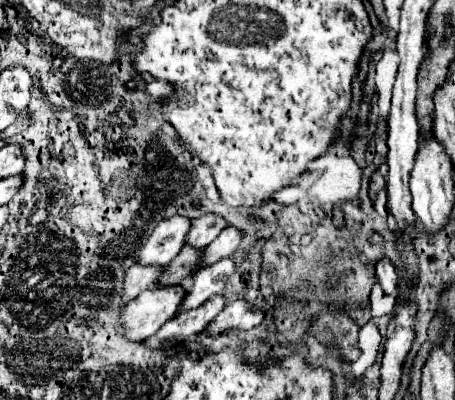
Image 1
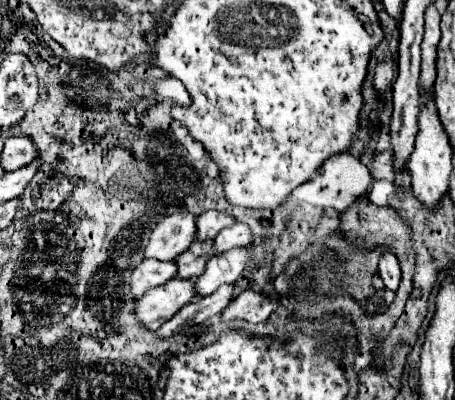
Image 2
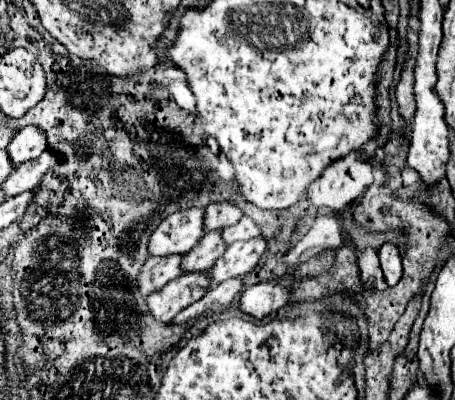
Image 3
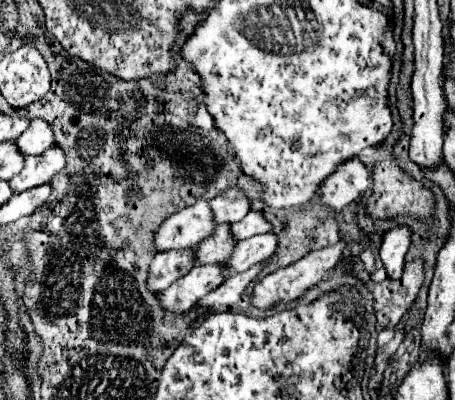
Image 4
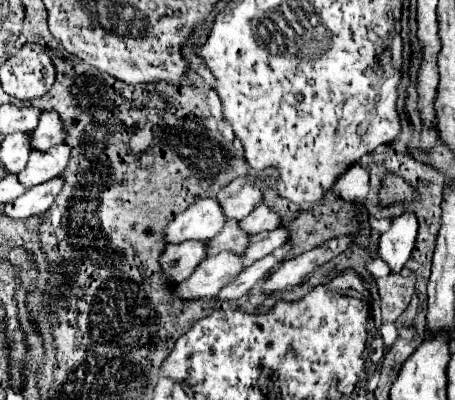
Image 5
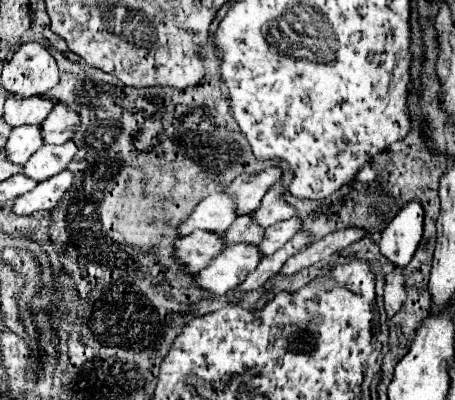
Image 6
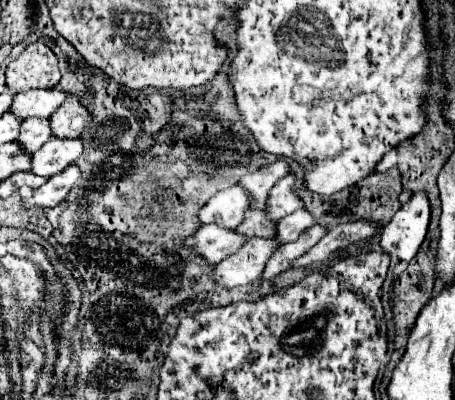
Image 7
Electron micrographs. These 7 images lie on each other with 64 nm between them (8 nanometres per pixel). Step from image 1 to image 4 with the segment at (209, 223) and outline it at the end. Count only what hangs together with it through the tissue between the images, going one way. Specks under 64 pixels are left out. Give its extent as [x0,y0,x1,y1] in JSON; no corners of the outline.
[210,188,250,224]

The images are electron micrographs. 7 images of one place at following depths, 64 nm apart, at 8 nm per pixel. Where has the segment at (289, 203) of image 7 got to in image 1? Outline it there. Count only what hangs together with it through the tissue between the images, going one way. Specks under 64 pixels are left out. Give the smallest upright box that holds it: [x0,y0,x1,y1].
[196,226,242,268]

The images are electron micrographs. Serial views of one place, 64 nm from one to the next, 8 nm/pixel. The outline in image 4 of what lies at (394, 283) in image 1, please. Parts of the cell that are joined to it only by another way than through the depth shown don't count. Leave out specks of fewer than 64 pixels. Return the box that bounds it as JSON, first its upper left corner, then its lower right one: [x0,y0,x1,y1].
[380,226,410,280]

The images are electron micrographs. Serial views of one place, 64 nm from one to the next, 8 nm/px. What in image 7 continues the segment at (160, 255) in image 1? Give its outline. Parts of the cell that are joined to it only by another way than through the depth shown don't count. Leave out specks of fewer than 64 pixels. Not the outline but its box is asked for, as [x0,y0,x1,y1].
[198,184,252,228]

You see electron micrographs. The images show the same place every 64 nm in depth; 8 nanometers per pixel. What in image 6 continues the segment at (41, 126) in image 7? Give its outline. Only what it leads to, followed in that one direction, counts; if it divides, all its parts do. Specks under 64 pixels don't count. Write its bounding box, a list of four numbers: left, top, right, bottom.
[4,126,42,166]

